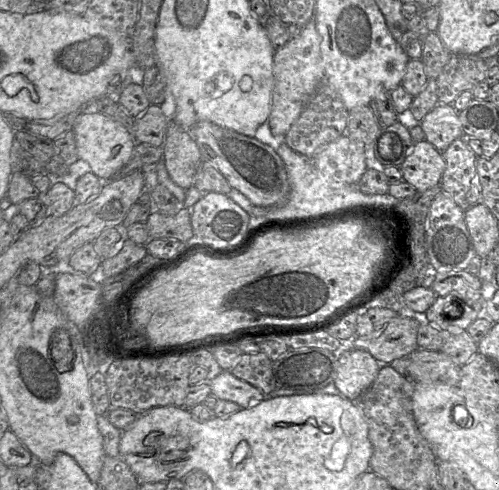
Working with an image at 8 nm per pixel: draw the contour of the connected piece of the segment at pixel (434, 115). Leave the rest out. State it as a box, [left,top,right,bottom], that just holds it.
[421,105,463,152]

